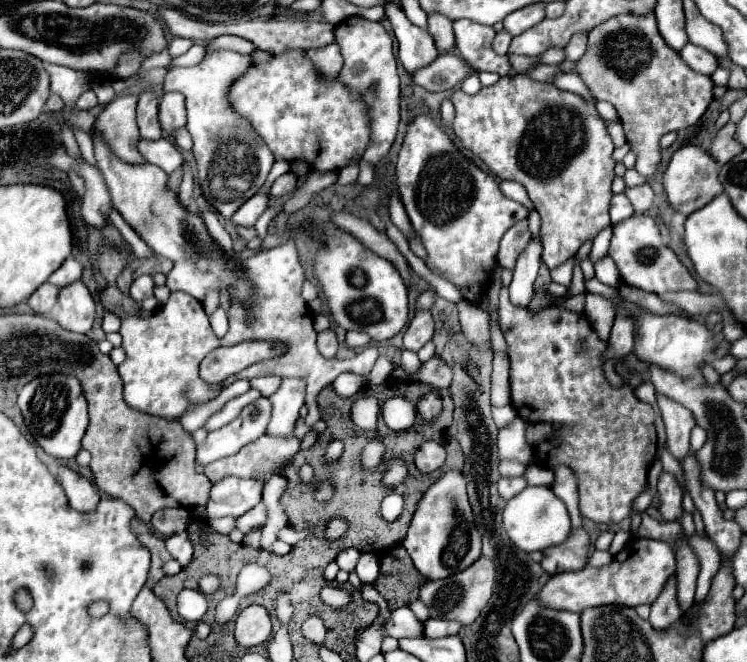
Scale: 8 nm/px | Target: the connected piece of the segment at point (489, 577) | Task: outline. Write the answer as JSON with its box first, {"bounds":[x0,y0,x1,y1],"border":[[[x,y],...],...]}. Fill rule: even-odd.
{"bounds":[419,557,495,625],"border":[[[481,557],[469,569],[455,573],[449,579],[425,581],[425,585],[421,585],[419,589],[419,599],[427,605],[433,619],[453,619],[461,621],[461,625],[471,625],[491,599],[493,587],[495,587],[495,567],[491,561]]]}

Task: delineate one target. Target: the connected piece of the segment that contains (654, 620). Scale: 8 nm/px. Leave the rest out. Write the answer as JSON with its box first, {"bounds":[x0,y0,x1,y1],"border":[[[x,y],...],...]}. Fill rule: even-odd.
{"bounds":[649,579,683,629],"border":[[[671,579],[665,585],[659,599],[651,605],[649,623],[653,625],[653,629],[669,629],[669,625],[673,625],[673,621],[679,621],[681,615],[683,615],[683,611],[679,609],[679,603],[677,603],[675,579]]]}

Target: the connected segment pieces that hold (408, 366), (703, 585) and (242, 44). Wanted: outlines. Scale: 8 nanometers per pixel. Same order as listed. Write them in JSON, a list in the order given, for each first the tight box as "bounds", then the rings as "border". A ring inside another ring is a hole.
[{"bounds":[401,351,421,373],"border":[[[403,351],[403,357],[401,357],[401,367],[407,371],[407,373],[415,373],[419,369],[421,361],[417,357],[417,353],[411,353],[411,351]]]},{"bounds":[689,533,721,603],"border":[[[695,533],[693,537],[689,537],[689,547],[695,551],[699,559],[699,579],[697,579],[697,593],[695,593],[695,601],[699,603],[707,597],[711,581],[721,567],[721,555],[707,535]]]},{"bounds":[205,37,257,55],"border":[[[217,37],[205,45],[205,51],[213,51],[213,49],[231,49],[243,55],[251,55],[257,47],[241,37]]]}]

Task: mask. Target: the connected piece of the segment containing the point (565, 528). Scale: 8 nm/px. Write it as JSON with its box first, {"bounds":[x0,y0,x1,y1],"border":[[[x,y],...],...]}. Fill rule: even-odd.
{"bounds":[503,487,571,553],"border":[[[525,487],[521,493],[509,499],[503,511],[503,525],[509,539],[521,551],[527,553],[563,543],[571,531],[571,521],[565,503],[559,497],[555,497],[555,493],[549,487]]]}

